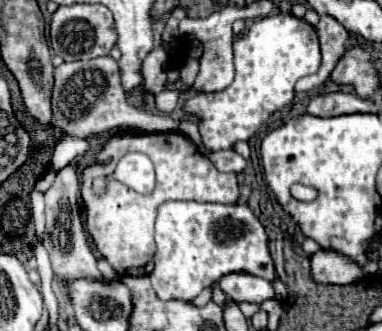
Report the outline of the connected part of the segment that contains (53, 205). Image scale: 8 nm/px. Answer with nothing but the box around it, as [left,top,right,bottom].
[43,165,101,281]

